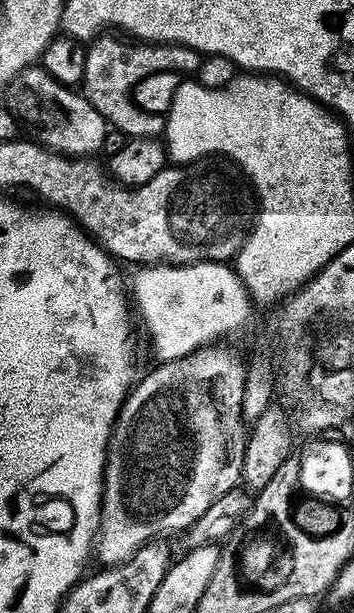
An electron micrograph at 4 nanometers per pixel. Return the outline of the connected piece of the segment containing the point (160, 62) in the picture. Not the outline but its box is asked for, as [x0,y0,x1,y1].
[82,34,204,138]

